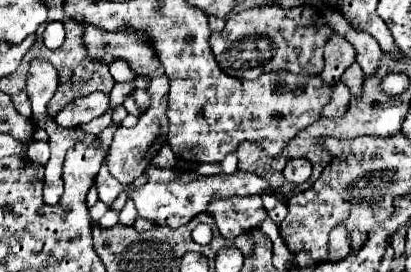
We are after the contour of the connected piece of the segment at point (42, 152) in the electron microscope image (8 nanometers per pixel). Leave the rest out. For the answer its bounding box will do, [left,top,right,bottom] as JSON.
[27,142,49,164]

